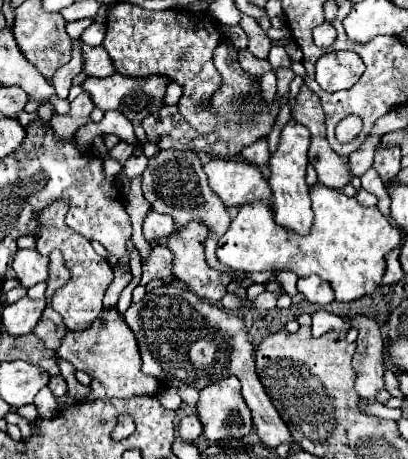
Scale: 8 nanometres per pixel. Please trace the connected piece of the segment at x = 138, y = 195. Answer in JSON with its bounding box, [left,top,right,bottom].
[124,178,152,258]

